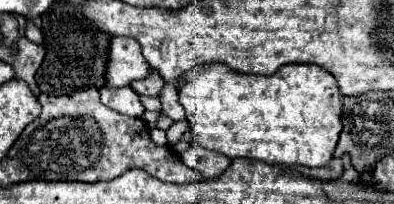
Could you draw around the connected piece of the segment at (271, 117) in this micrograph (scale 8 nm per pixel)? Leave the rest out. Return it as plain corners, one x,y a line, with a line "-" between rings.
212,63
206,65
204,69
198,71
190,71
186,73
186,85
180,91
180,103
186,111
186,120
192,133
194,133
194,141
202,147
202,149
210,149
216,153
222,153
230,159
242,157
242,159
252,159
252,161
262,161
266,165
304,165
304,167
324,167
328,165
328,161
334,155
334,147
338,143
338,135
340,135
340,91
336,89
336,79
330,73
324,73
324,69
320,69
318,65
304,65
304,63
294,63
294,65
284,65
280,67
274,75
250,75
250,73
238,73
234,69
230,69
228,65
222,63

